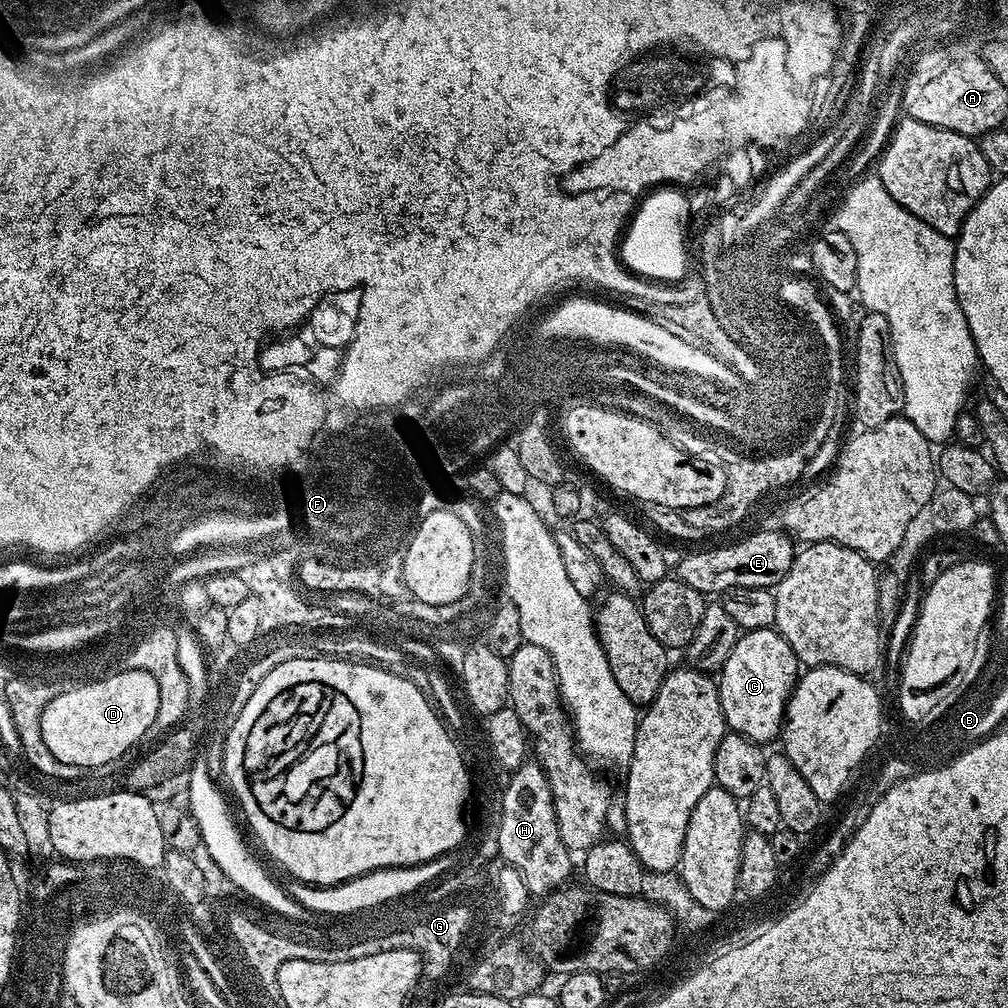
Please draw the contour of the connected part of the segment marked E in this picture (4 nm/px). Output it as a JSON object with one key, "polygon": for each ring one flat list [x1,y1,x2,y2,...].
{"polygon":[[783,531,776,532,756,532,753,536,748,536,745,540,740,540,737,544,724,544,721,548,704,548,701,552,684,554,681,562,674,568,675,575,686,586,694,586,694,590,705,594,717,592,723,594,729,592,731,588,741,588,742,586,758,586,759,588,775,589,776,585,782,582,782,578,788,576,788,571,792,561,796,559,797,549,794,545,793,537]]}

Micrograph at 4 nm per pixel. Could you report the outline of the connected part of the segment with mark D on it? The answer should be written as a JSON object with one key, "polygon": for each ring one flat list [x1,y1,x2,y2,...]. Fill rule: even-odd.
{"polygon":[[142,669,113,671,112,677,103,680,101,684,83,690,60,692,46,706,40,721,42,722,42,742,46,742,46,750,58,758,58,762,66,762,70,766,92,768,112,763,131,753,140,739,148,736,148,731,154,726,159,710,158,682]]}

